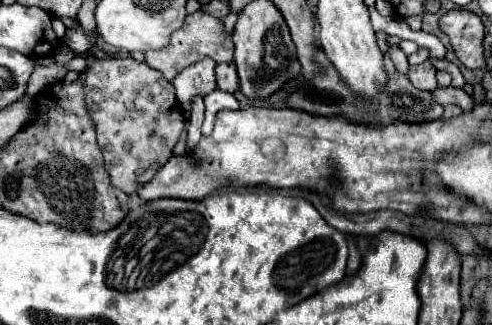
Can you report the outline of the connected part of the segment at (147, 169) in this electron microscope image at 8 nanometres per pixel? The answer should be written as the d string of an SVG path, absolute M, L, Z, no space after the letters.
M99 58L87 68L83 86L85 104L95 124L97 144L103 152L111 184L125 194L135 194L171 158L171 150L185 130L185 118L177 106L173 84L145 62Z

